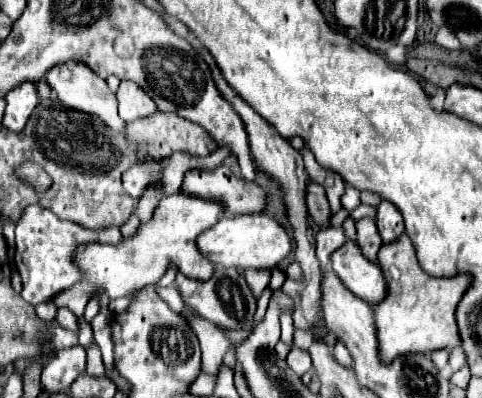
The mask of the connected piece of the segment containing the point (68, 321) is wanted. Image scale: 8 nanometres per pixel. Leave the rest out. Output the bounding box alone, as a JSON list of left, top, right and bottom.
[57,308,79,332]

